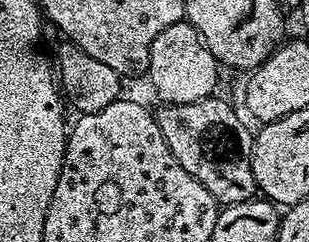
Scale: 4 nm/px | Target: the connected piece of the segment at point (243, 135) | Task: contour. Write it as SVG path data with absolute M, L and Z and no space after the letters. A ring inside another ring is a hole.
M218 95L187 105L163 104L161 108L157 110L156 116L160 132L164 135L164 143L168 143L172 155L180 159L180 167L204 183L204 187L208 187L219 206L255 200L258 184L252 175L250 162L254 133L242 122L241 112L238 114L228 102L221 101Z

